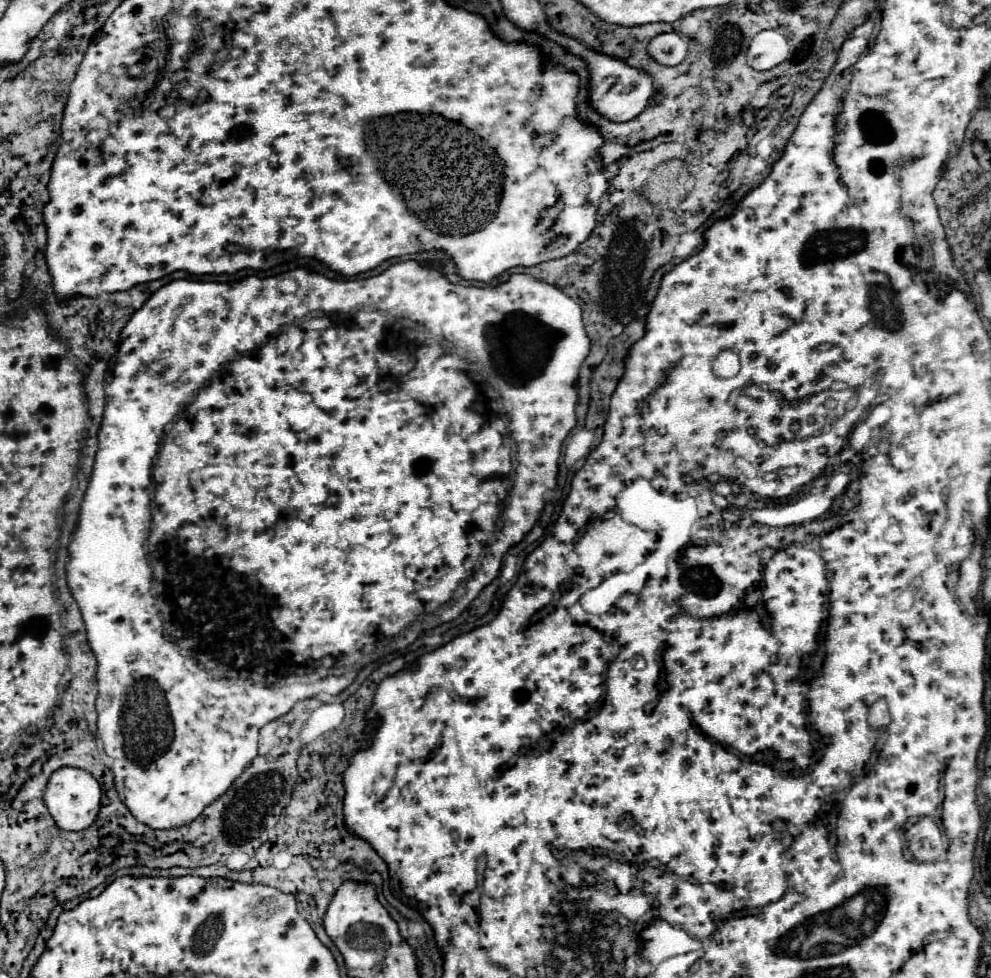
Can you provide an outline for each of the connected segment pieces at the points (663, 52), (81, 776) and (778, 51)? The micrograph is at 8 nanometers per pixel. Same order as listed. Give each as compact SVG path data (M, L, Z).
M675 32L659 34L649 42L649 54L659 64L677 66L687 58L687 42Z
M59 768L49 778L49 786L45 790L43 800L49 808L49 814L55 818L55 822L61 830L77 832L77 830L89 828L95 822L95 818L99 814L99 808L101 808L101 788L99 788L97 780L85 770Z
M763 30L759 32L747 50L747 64L753 70L771 70L785 62L789 56L787 38L781 36L777 30Z

